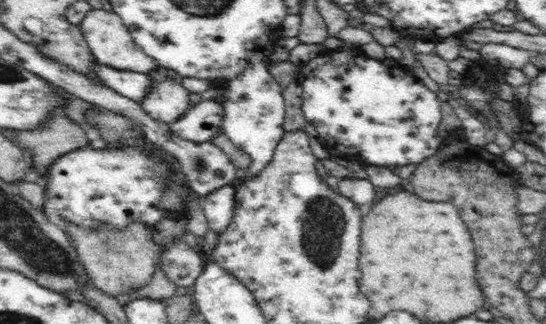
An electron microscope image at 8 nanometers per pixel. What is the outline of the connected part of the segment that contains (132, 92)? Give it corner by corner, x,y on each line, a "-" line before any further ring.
96,64
94,72
110,90
116,90
118,94
122,94
138,104
142,104
142,100
146,98
148,90
152,86
152,78
148,74
142,74
142,72
114,70
114,68
108,68
104,64

